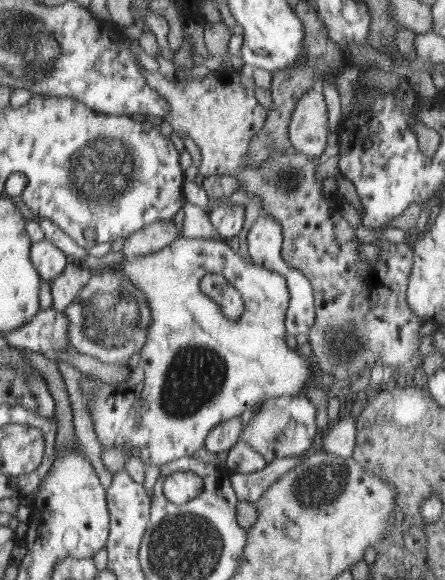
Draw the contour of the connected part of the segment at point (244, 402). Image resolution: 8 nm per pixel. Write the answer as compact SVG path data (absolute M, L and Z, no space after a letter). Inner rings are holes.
M179 236L169 246L163 247L160 251L150 253L148 255L136 256L134 258L127 258L124 256L124 260L115 266L116 271L122 272L134 285L144 292L144 297L148 302L148 307L151 308L151 323L150 334L147 335L147 341L142 346L140 351L141 358L138 365L131 370L130 377L125 381L112 383L107 385L106 382L102 382L97 394L93 395L89 405L93 407L93 430L95 431L98 441L101 443L102 450L116 449L116 447L123 447L125 443L136 447L140 451L140 458L148 465L165 465L165 463L172 463L175 460L181 459L187 455L196 453L199 449L205 445L207 436L211 433L211 430L215 429L219 423L229 421L234 417L242 415L246 409L256 410L263 405L264 402L269 401L272 398L279 398L280 396L304 396L306 383L313 378L318 371L313 367L311 358L306 356L300 356L297 350L288 348L284 337L287 334L285 328L285 317L288 313L288 307L290 305L290 292L286 278L279 273L264 269L256 264L245 261L240 253L235 253L230 248L229 241L222 239L192 239L191 237ZM206 273L218 273L223 275L227 281L232 284L241 295L244 303L244 313L240 319L227 319L222 308L218 307L208 295L200 290L200 280Z

